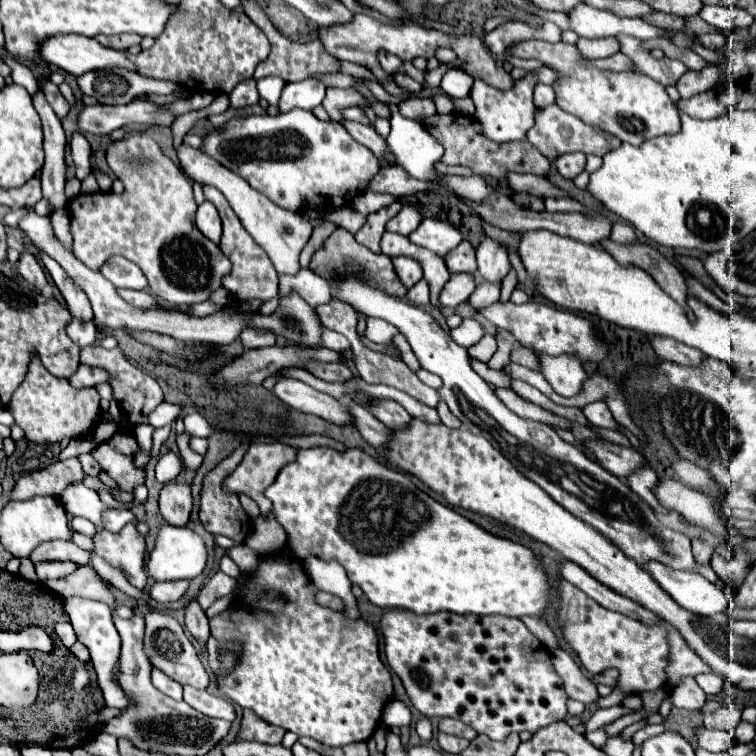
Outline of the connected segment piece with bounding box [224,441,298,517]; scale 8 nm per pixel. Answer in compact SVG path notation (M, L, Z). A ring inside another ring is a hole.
M252 441L248 453L242 463L236 467L232 475L226 477L224 489L232 493L244 493L260 505L262 517L266 517L272 509L272 503L264 497L264 489L272 485L276 473L288 463L296 459L298 449L284 443L256 443Z

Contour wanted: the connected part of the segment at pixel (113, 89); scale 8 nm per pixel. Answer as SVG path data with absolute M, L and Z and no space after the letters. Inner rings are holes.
M106 67L106 69L88 71L76 77L76 83L84 95L94 97L98 103L112 103L112 105L128 103L140 93L170 95L180 89L180 85L176 83L148 79L124 67Z

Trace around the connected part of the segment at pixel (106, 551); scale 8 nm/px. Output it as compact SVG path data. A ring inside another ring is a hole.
M136 521L128 523L118 533L100 531L94 537L94 547L100 557L104 557L112 567L118 567L126 573L128 581L136 589L144 589L148 575L144 571L146 543L144 537L136 531Z

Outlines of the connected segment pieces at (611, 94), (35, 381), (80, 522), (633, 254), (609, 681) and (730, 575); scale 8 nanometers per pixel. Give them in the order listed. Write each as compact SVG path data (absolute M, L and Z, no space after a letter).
M530 39L516 43L512 47L512 55L524 59L540 59L554 71L562 73L562 79L554 85L556 105L560 105L560 109L564 109L566 113L576 115L580 121L600 127L606 133L612 133L620 141L640 145L646 139L646 129L648 129L648 139L680 131L676 105L670 101L666 89L662 89L662 85L648 75L614 73L594 67L582 67L580 65L582 57L578 49L566 43L546 43L546 41Z
M38 359L30 363L28 375L20 389L12 395L12 401L8 403L8 411L12 413L16 425L24 429L24 435L28 441L50 447L54 443L60 443L62 439L76 439L86 437L92 433L92 429L100 423L100 395L96 389L72 389L66 379L60 379L52 373L48 373Z
M74 517L70 525L72 525L72 529L74 529L74 531L78 531L78 533L82 533L82 535L90 537L90 539L98 533L98 529L94 527L94 523L92 523L92 521L88 521L88 519L84 519L84 517Z
M604 239L602 247L620 263L620 265L636 265L640 269L644 269L646 273L650 273L654 277L654 281L676 301L684 307L688 319L692 319L692 311L688 309L686 303L686 295L688 295L688 287L684 277L680 275L680 271L670 265L656 249L644 245L644 243L636 243L636 245L618 245L612 239Z
M606 669L600 675L594 675L590 681L594 683L594 685L605 684L610 687L615 686L615 680L617 681L619 676L619 672L616 669Z
M736 537L736 539L726 539L726 543L732 543L736 547L736 555L732 561L726 561L724 557L720 557L718 553L712 555L712 569L720 575L720 579L724 583L732 583L736 587L742 585L742 581L746 579L748 571L750 571L750 563L748 563L748 553L740 547L740 543L744 541L744 537Z

